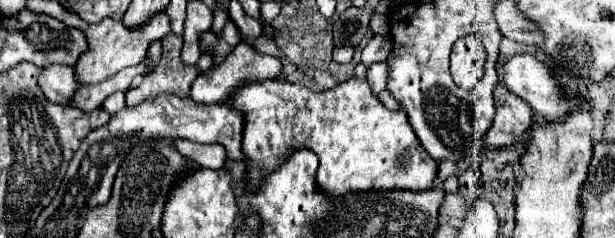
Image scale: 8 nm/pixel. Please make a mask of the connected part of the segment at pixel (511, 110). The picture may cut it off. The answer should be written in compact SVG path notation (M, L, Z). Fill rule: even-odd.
M499 83L495 87L493 99L495 99L495 119L480 144L483 147L513 145L529 133L529 127L533 121L533 111L523 99L509 93L503 87L503 83Z

